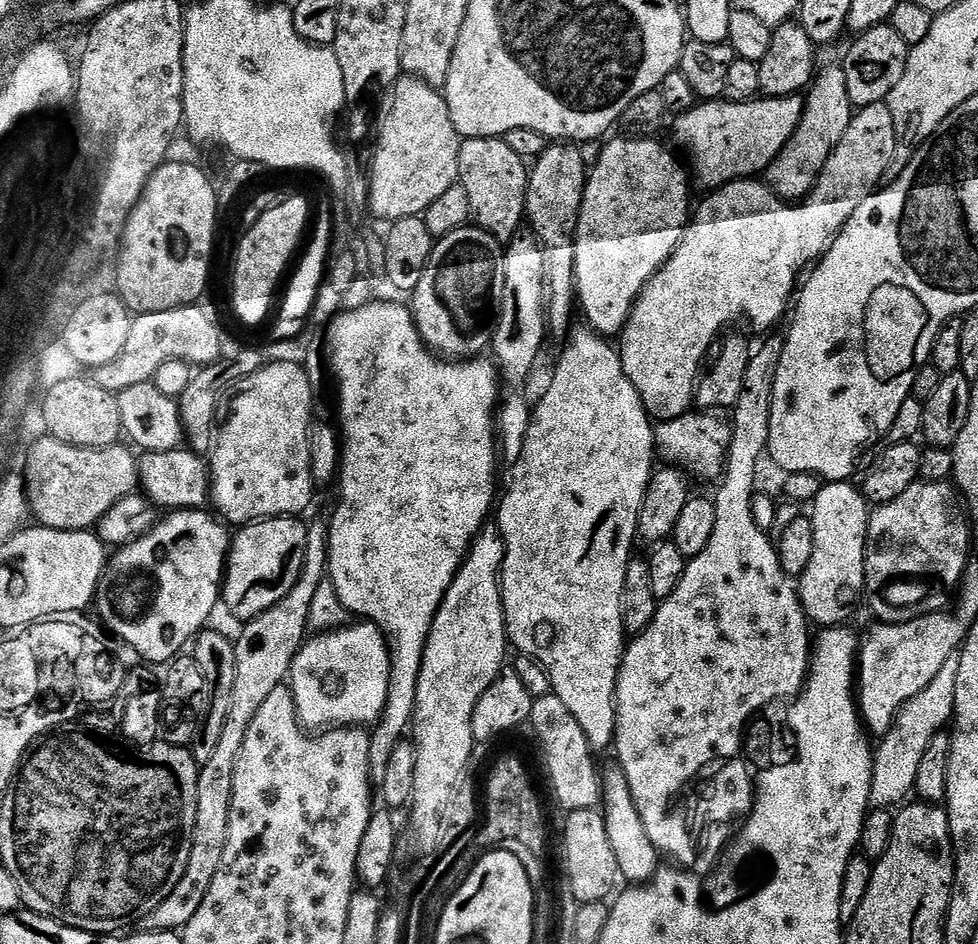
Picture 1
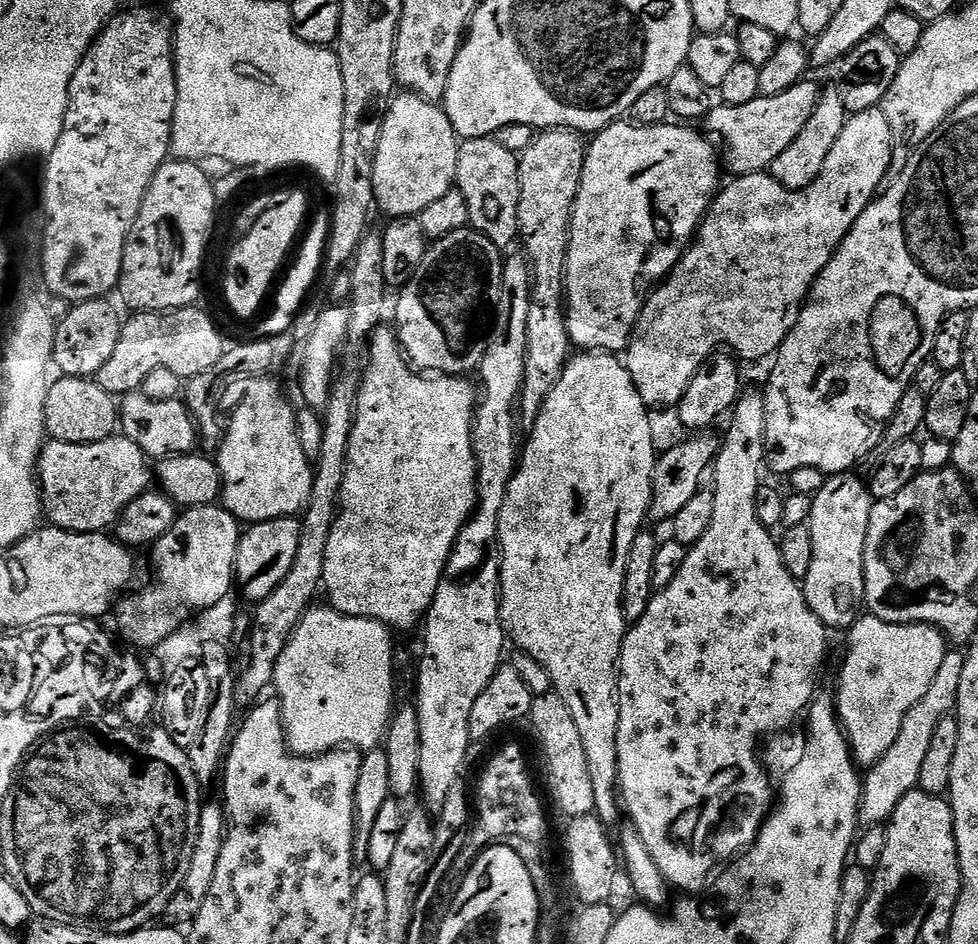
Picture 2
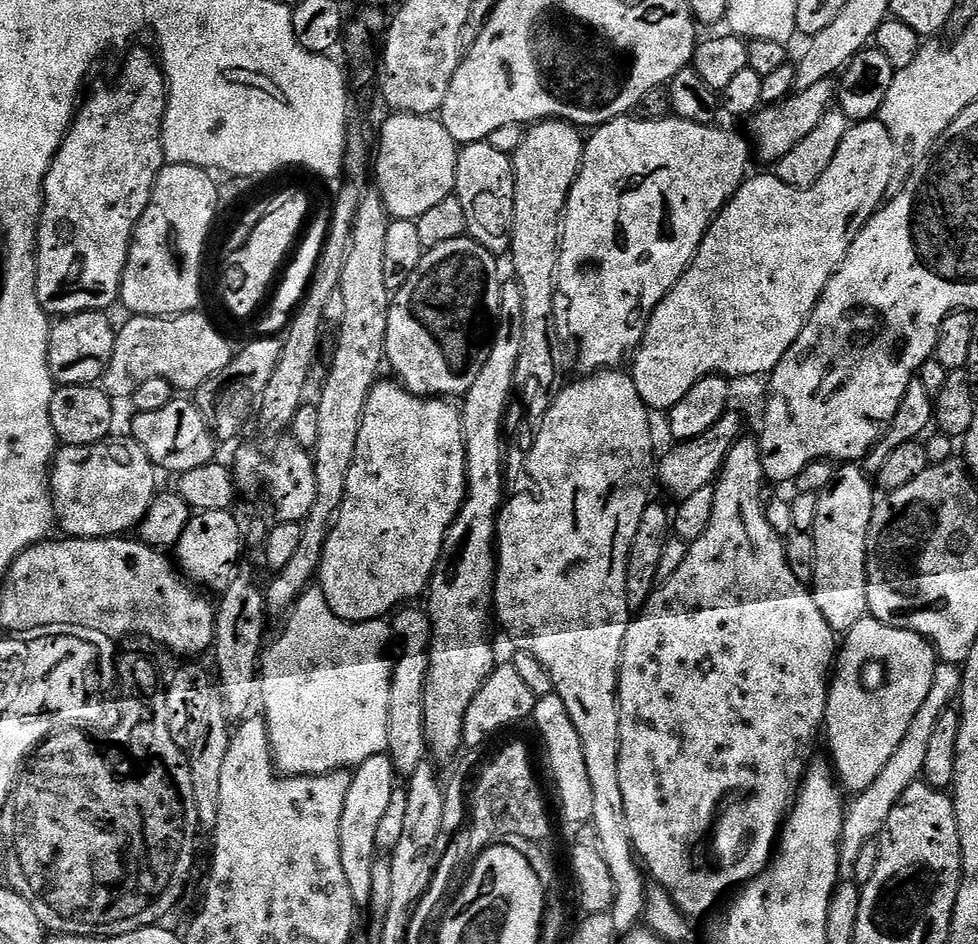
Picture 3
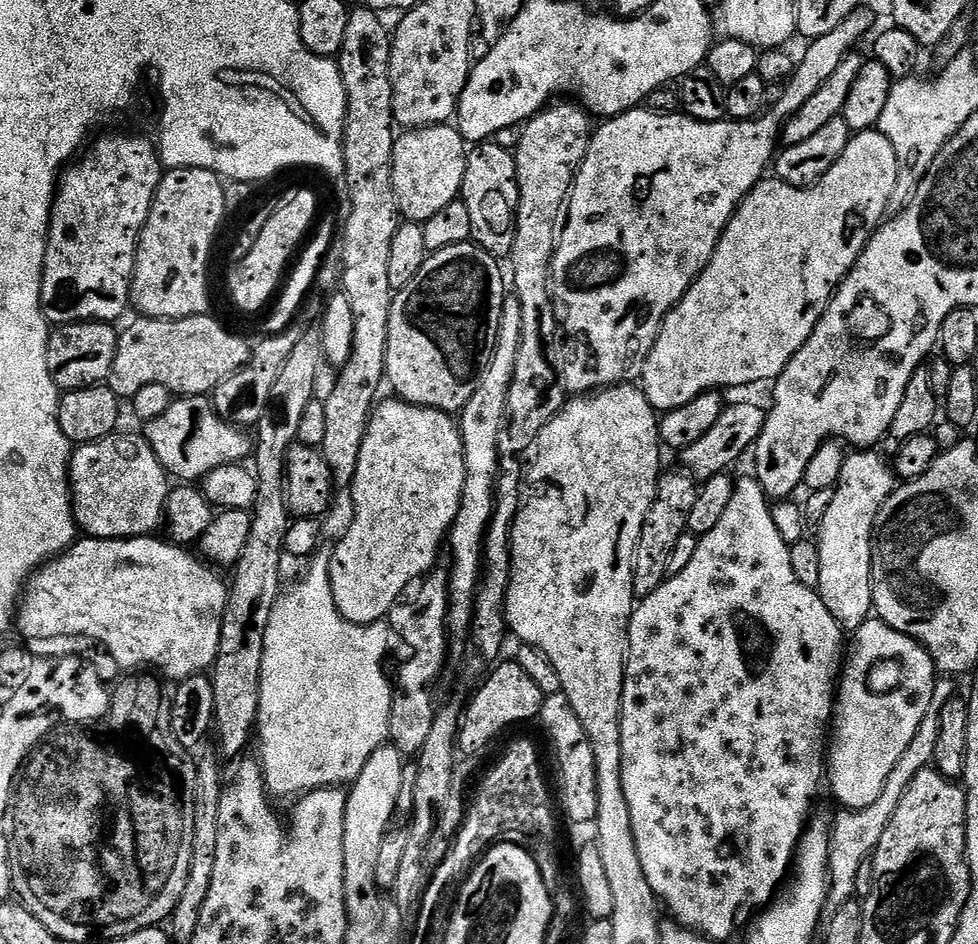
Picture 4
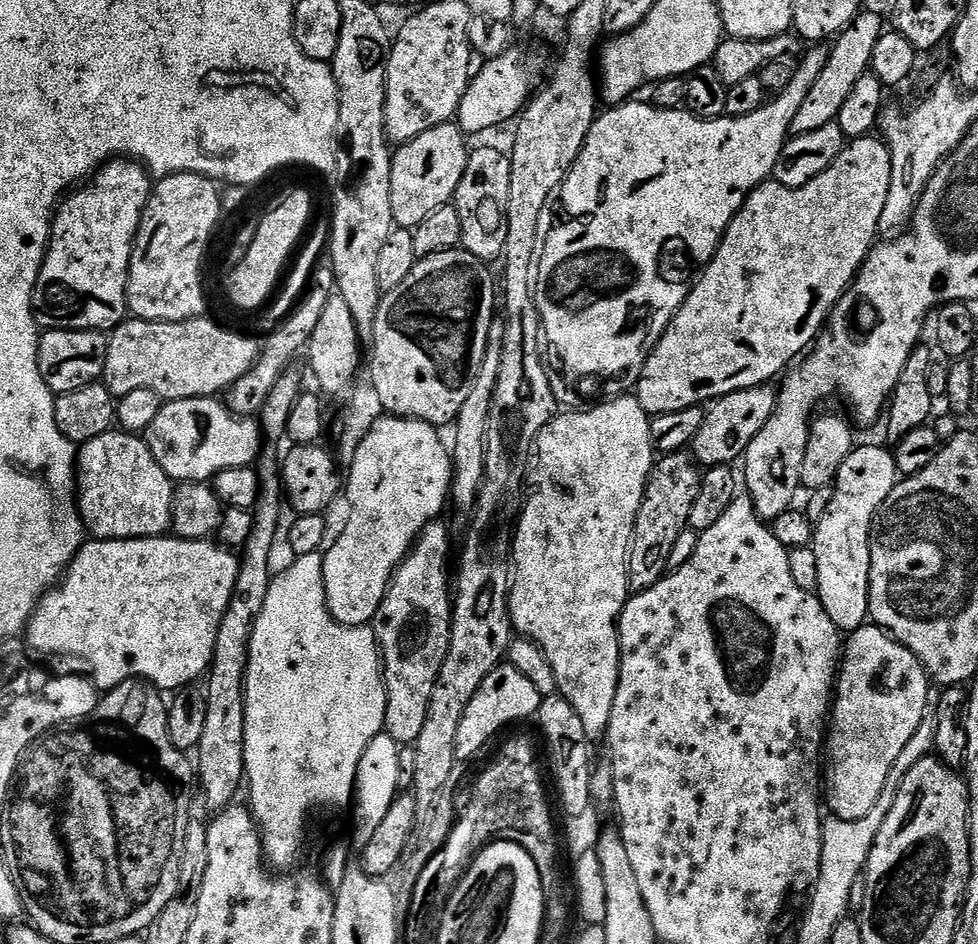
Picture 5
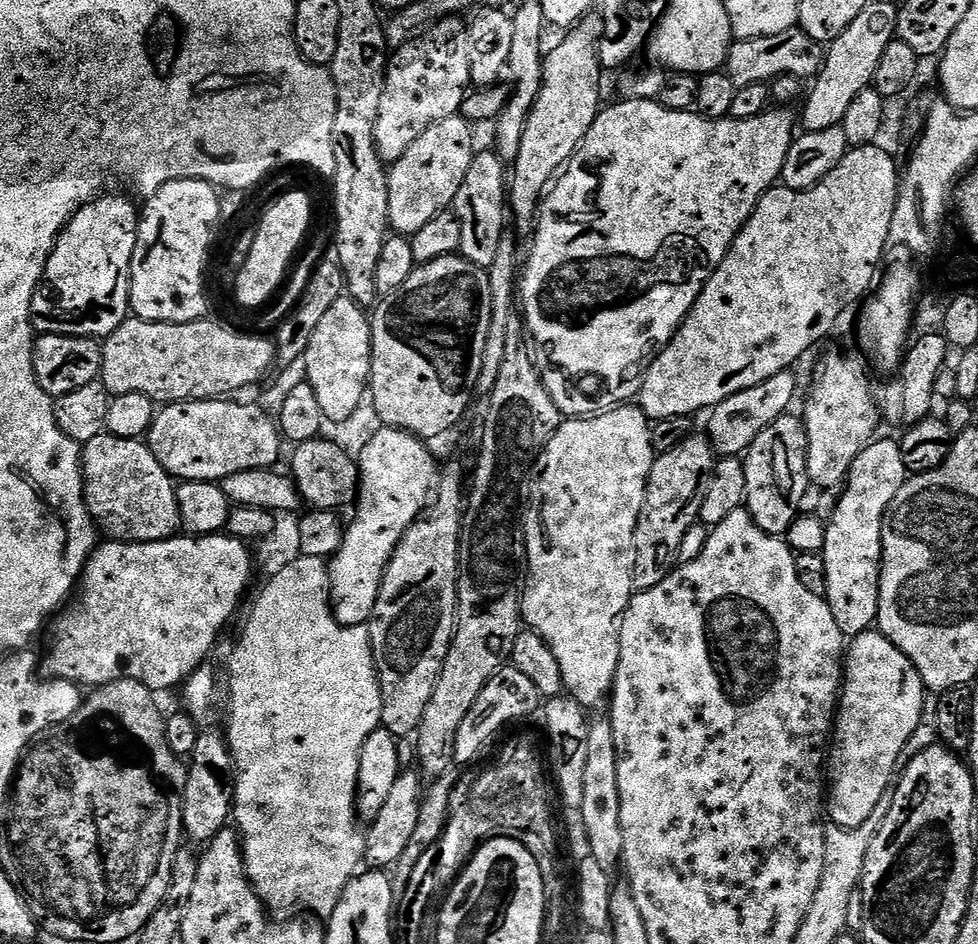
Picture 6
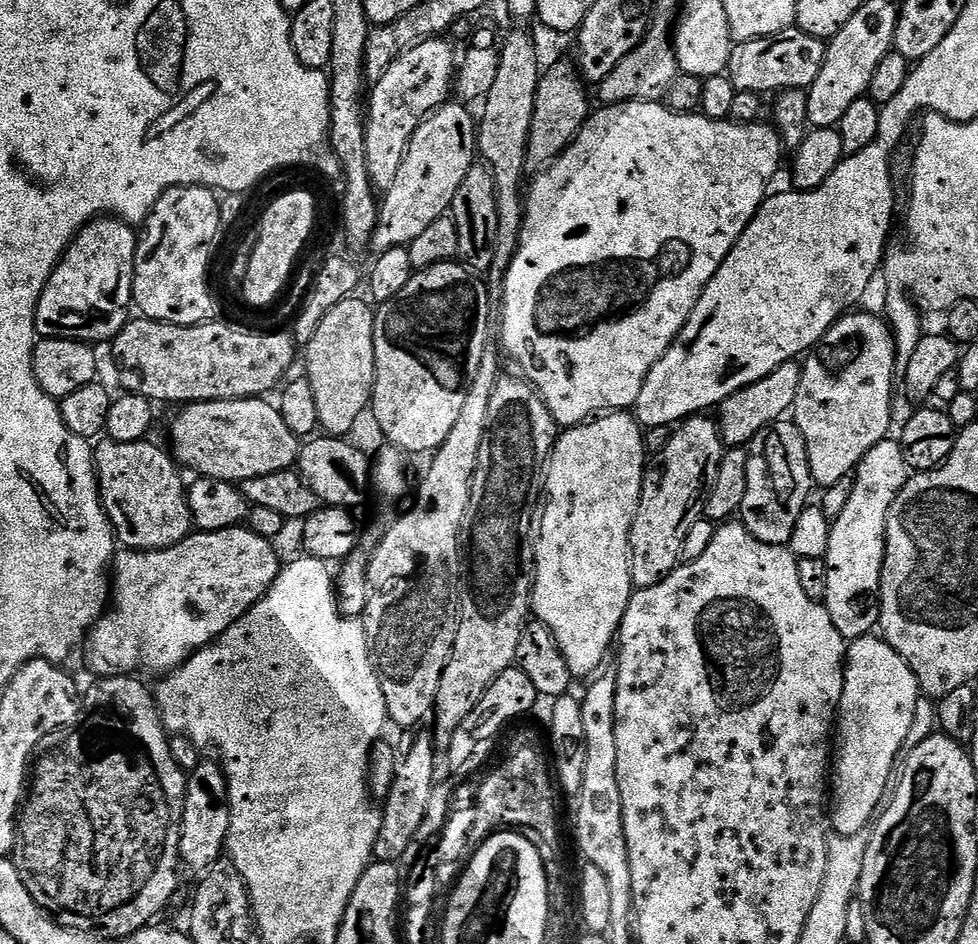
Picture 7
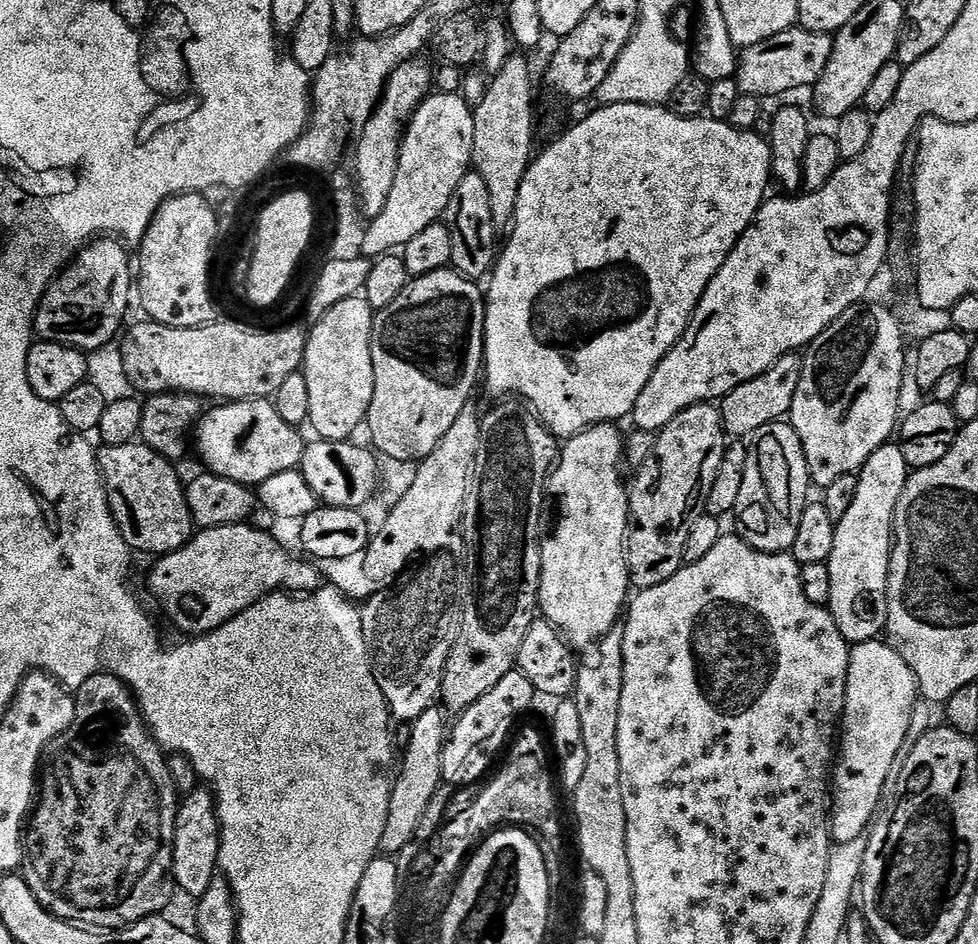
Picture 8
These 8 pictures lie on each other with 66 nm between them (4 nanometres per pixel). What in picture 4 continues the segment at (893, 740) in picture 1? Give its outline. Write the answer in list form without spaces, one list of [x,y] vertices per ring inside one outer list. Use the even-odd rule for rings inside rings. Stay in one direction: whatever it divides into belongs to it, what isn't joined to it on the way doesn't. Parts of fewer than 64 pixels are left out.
[[[948,678],[937,679],[934,686],[934,698],[930,702],[930,710],[926,718],[922,718],[922,726],[918,726],[918,734],[914,734],[914,742],[906,746],[906,754],[898,758],[894,770],[890,770],[890,778],[886,778],[886,786],[882,786],[882,794],[878,794],[870,806],[855,810],[837,811],[836,821],[830,824],[830,854],[828,855],[828,904],[833,909],[842,906],[847,900],[855,897],[855,879],[861,865],[869,861],[875,852],[882,834],[886,834],[886,826],[890,826],[890,818],[894,810],[902,802],[902,794],[910,786],[910,782],[923,770],[932,764],[934,745],[938,743],[938,718],[942,706],[954,695],[953,681]]]

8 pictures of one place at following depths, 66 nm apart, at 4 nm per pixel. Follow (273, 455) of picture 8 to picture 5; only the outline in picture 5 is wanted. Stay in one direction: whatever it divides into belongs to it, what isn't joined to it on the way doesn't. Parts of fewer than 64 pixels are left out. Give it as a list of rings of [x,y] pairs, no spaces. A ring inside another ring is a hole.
[[[199,396],[161,403],[158,418],[148,427],[146,443],[172,481],[208,482],[220,471],[255,465],[260,459],[262,433],[253,417],[235,416],[219,399]]]

